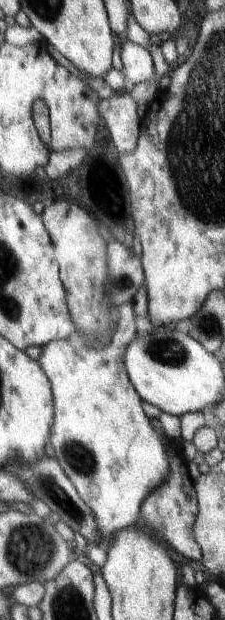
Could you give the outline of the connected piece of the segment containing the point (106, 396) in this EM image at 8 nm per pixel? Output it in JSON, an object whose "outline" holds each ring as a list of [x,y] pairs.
{"outline":[[[122,303],[116,307],[116,329],[108,347],[75,349],[68,340],[56,340],[42,346],[42,354],[38,365],[44,371],[51,385],[54,402],[54,417],[50,427],[50,445],[54,448],[54,458],[62,466],[64,473],[76,488],[80,499],[92,511],[94,523],[100,531],[98,543],[86,544],[86,560],[95,570],[106,563],[106,552],[109,549],[112,535],[128,525],[140,520],[140,506],[143,499],[154,487],[166,481],[170,460],[168,451],[160,433],[152,427],[150,418],[143,410],[143,399],[134,389],[126,367],[124,367],[124,351],[136,339],[136,314],[134,303]]]}

